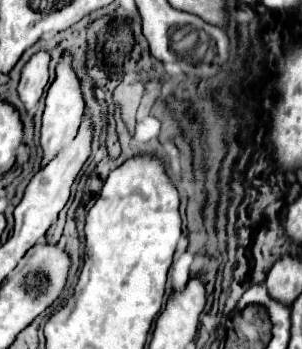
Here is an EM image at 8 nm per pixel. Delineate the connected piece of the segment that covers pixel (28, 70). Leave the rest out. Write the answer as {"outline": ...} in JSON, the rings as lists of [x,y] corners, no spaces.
{"outline":[[[37,51],[23,67],[21,71],[21,81],[19,81],[19,95],[21,95],[21,101],[25,103],[27,111],[31,115],[35,115],[35,107],[37,107],[37,101],[49,81],[49,75],[47,75],[47,69],[49,69],[49,51]]]}

